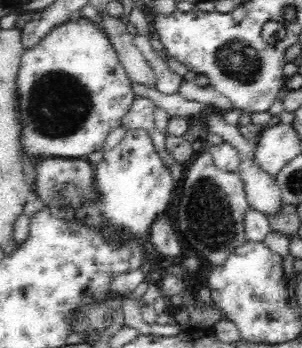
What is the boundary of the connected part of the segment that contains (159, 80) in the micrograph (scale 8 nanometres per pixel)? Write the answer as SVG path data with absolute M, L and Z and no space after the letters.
M136 35L134 44L142 52L146 62L152 67L154 78L156 78L156 90L165 95L179 93L183 77L170 69L167 62L154 50L152 43L150 43L150 38L147 35Z

